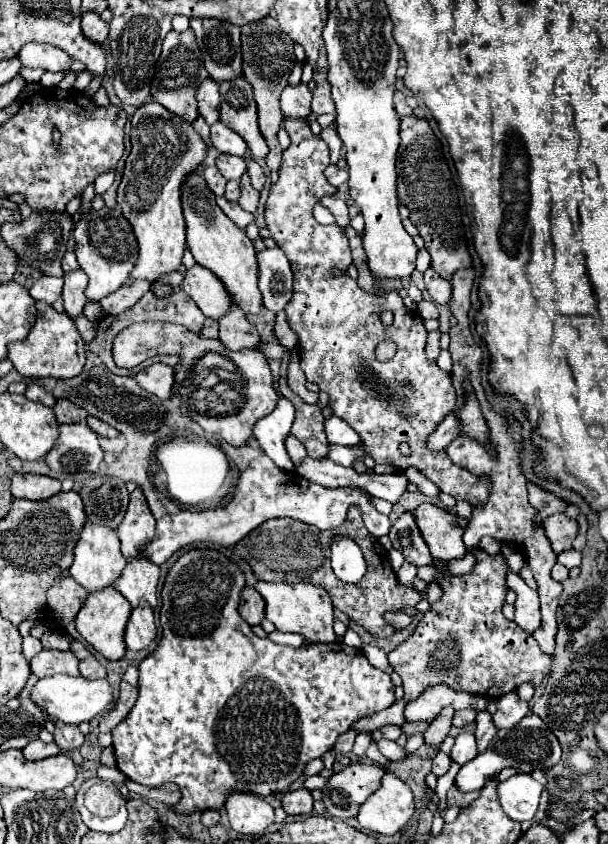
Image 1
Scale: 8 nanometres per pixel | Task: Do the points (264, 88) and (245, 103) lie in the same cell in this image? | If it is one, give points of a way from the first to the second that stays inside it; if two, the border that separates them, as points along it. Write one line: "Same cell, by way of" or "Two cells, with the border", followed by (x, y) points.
Two cells, with the border (243, 77), (252, 86), (256, 109), (258, 110), (260, 133), (263, 134), (263, 138), (267, 141), (269, 147), (268, 156), (265, 159)

